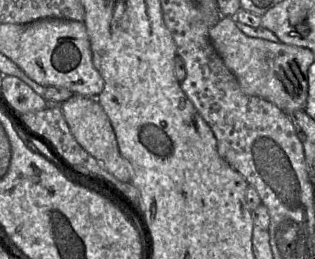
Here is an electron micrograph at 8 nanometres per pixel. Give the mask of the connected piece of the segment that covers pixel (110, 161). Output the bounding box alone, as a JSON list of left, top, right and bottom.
[60,94,132,182]

